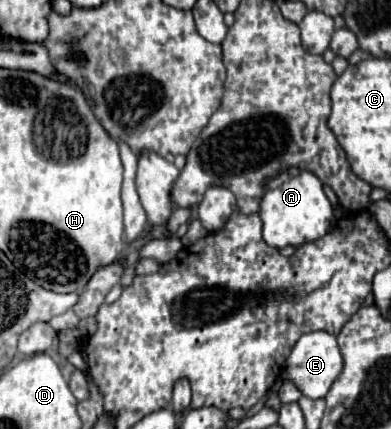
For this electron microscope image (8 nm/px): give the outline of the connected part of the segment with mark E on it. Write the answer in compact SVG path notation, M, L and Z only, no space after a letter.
M315 330L315 332L307 332L303 334L297 344L293 346L291 356L285 362L283 368L283 380L291 380L297 384L297 388L307 396L307 398L325 398L325 394L329 392L331 384L337 380L337 376L343 370L343 356L339 352L339 344L337 338L325 330Z

